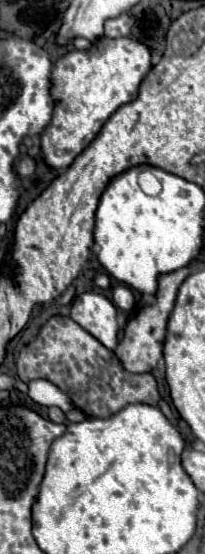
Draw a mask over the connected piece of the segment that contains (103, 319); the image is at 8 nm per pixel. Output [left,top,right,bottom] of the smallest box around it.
[70,293,118,349]

